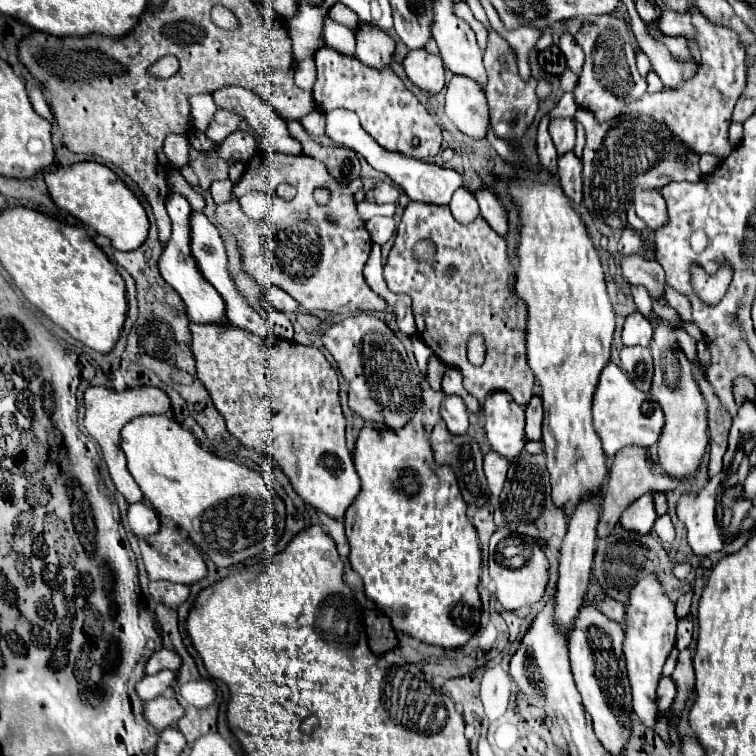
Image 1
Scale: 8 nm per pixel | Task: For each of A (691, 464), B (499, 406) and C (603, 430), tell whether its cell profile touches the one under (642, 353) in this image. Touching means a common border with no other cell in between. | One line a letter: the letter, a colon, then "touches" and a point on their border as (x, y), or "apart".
A: touches (653, 369)
B: apart
C: touches (632, 381)

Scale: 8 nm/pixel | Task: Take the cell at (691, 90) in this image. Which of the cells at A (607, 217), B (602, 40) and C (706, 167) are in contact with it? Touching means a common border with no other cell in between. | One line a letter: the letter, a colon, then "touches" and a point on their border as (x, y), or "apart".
A: touches (665, 129)
B: touches (633, 102)
C: touches (712, 154)

